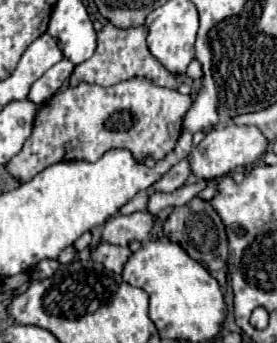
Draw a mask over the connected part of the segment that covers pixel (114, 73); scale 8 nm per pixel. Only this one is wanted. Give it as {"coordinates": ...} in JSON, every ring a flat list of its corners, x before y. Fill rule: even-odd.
{"coordinates":[[106,23,102,31,98,31,98,47,96,53,90,57,90,61,84,61,74,67,74,73,70,77,70,85,76,87,80,83,96,83,96,85,116,85,120,81,132,79,132,77,146,77,154,85,176,89,176,79,172,73,168,73,150,53,146,47,146,33,144,27,136,29,116,29,112,23]]}

